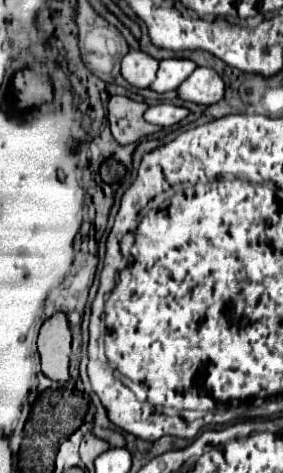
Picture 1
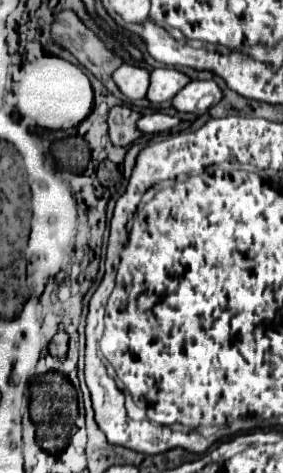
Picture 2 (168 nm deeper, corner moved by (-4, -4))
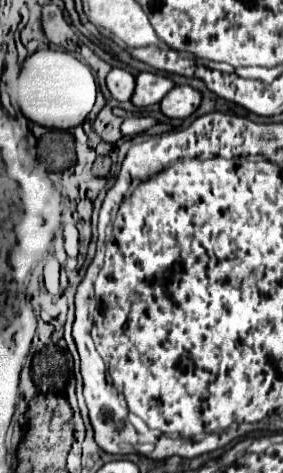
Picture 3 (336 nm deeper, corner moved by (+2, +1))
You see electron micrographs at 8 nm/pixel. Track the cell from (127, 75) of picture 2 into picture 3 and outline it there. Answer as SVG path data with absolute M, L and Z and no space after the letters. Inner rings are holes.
M113 68L109 74L107 74L107 88L109 92L113 94L115 100L119 102L125 102L133 96L133 90L135 90L135 76L129 74L127 70L123 68Z

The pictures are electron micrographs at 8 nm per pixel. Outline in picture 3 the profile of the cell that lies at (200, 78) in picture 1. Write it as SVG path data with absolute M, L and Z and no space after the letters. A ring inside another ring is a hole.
M175 86L163 100L161 112L169 118L187 118L191 116L201 104L201 92L191 86Z

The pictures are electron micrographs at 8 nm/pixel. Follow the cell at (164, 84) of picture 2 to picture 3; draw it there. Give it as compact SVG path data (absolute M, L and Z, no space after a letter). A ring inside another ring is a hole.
M141 72L137 76L137 86L131 102L137 108L147 108L151 104L157 104L173 86L175 82L169 76L163 76L159 72Z

